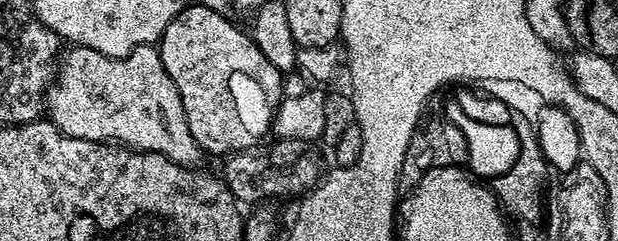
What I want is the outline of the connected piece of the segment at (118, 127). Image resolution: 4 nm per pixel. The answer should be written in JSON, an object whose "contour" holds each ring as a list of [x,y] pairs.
{"contour":[[[77,44],[71,45],[69,49],[67,54],[65,51],[57,59],[56,73],[44,95],[44,110],[49,121],[73,138],[83,138],[89,142],[113,140],[135,150],[163,154],[181,166],[193,167],[197,163],[194,161],[200,155],[200,147],[188,128],[180,92],[162,62],[161,53],[153,45],[137,46],[123,58],[113,58]]]}

